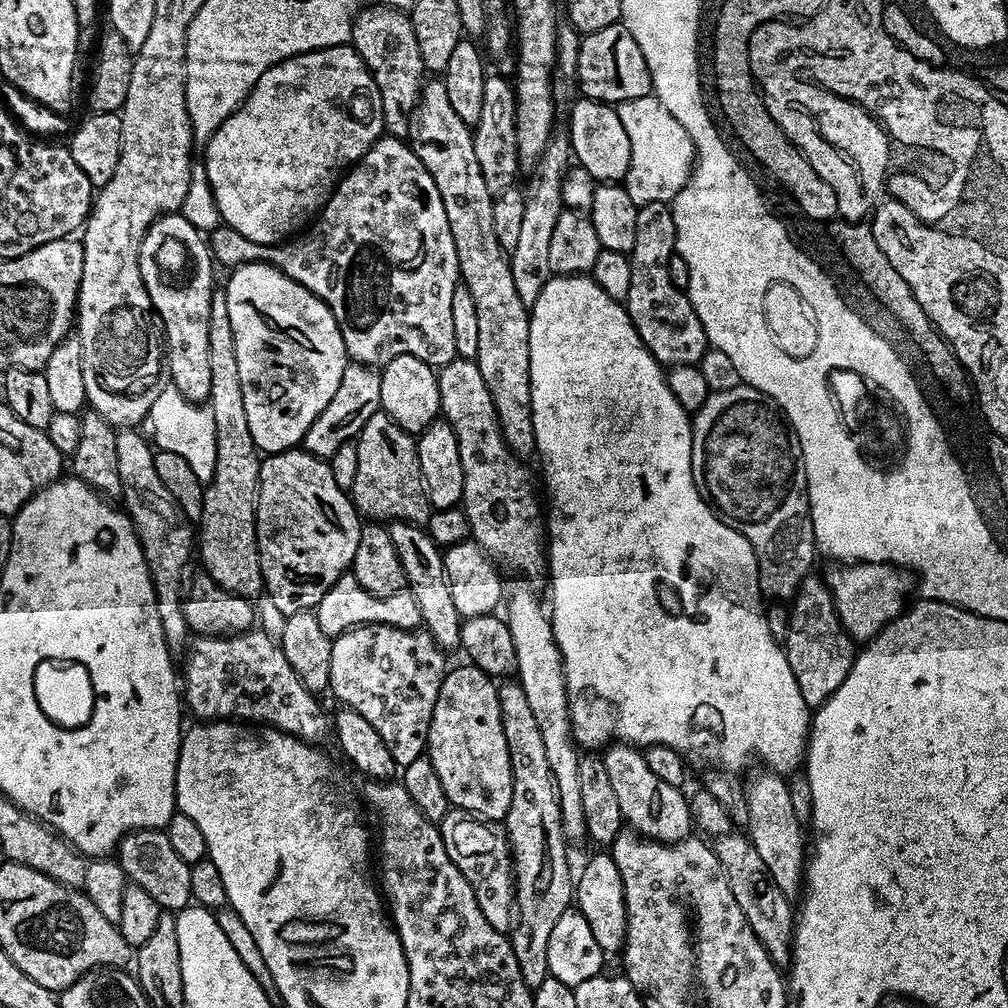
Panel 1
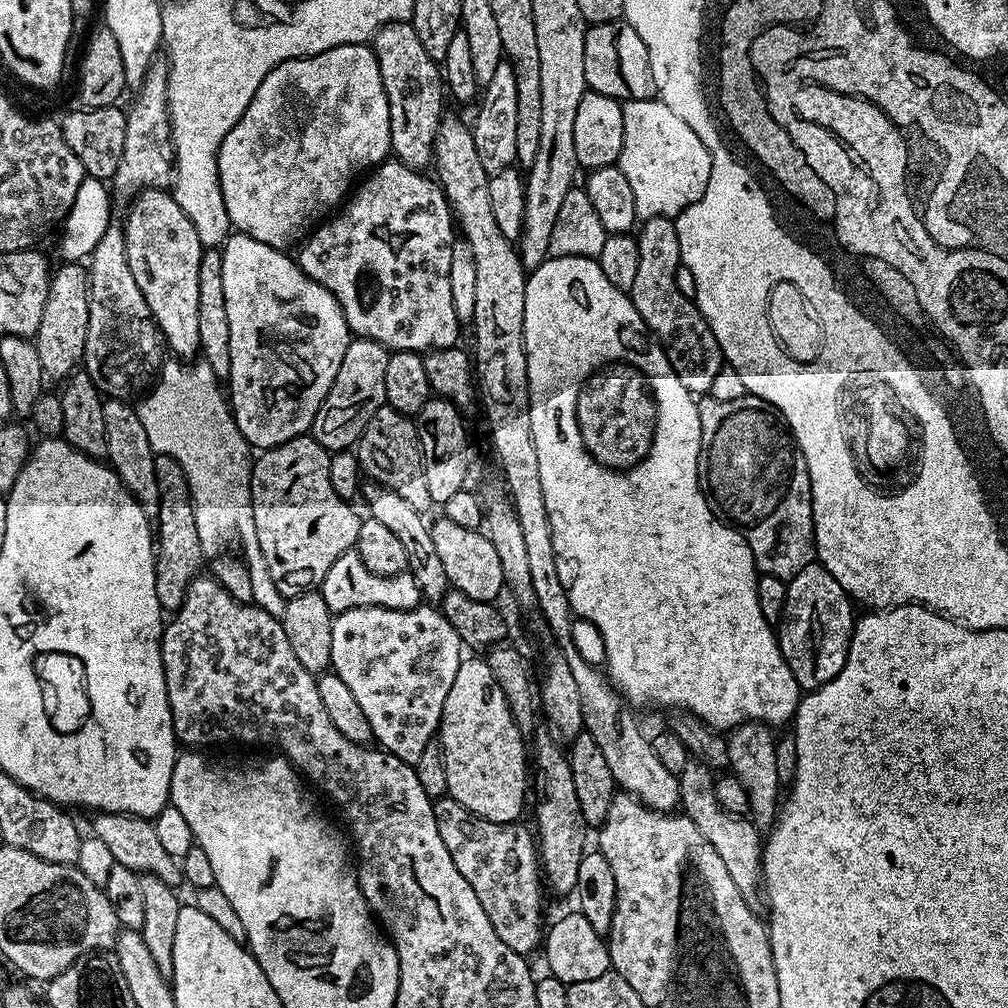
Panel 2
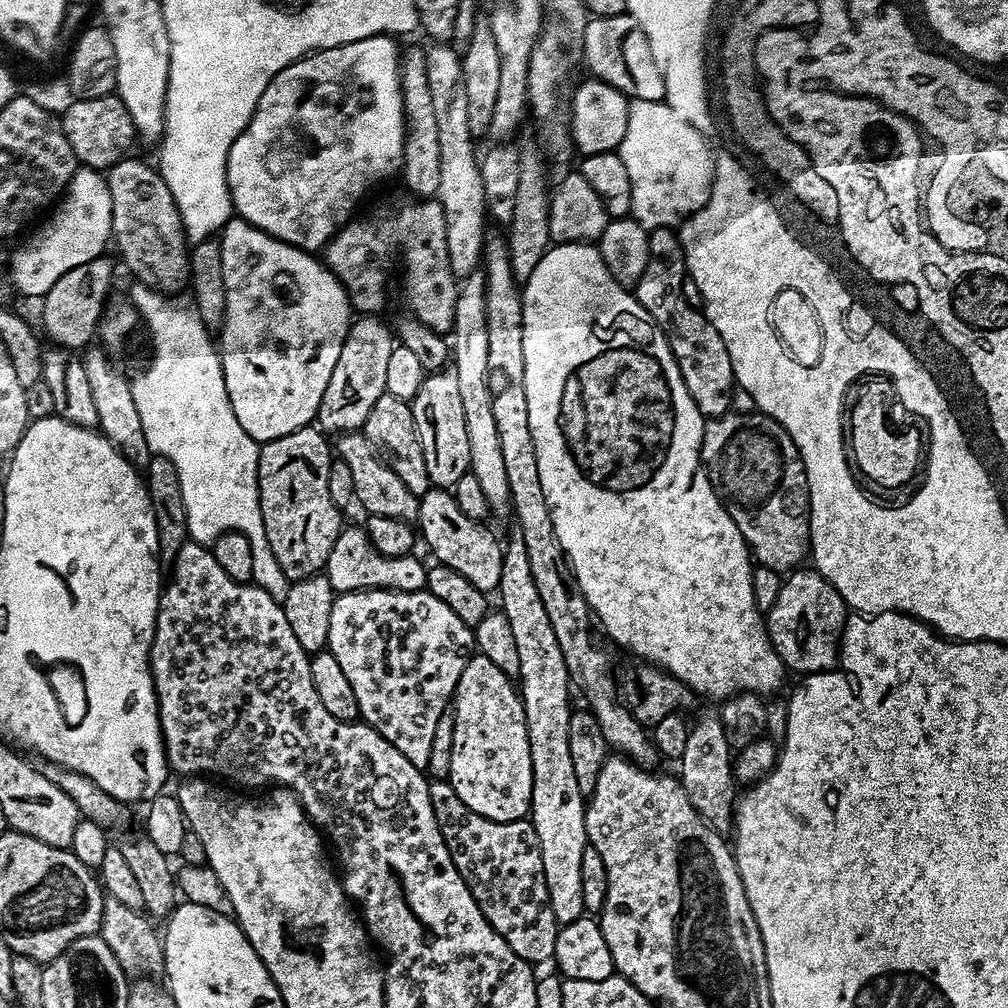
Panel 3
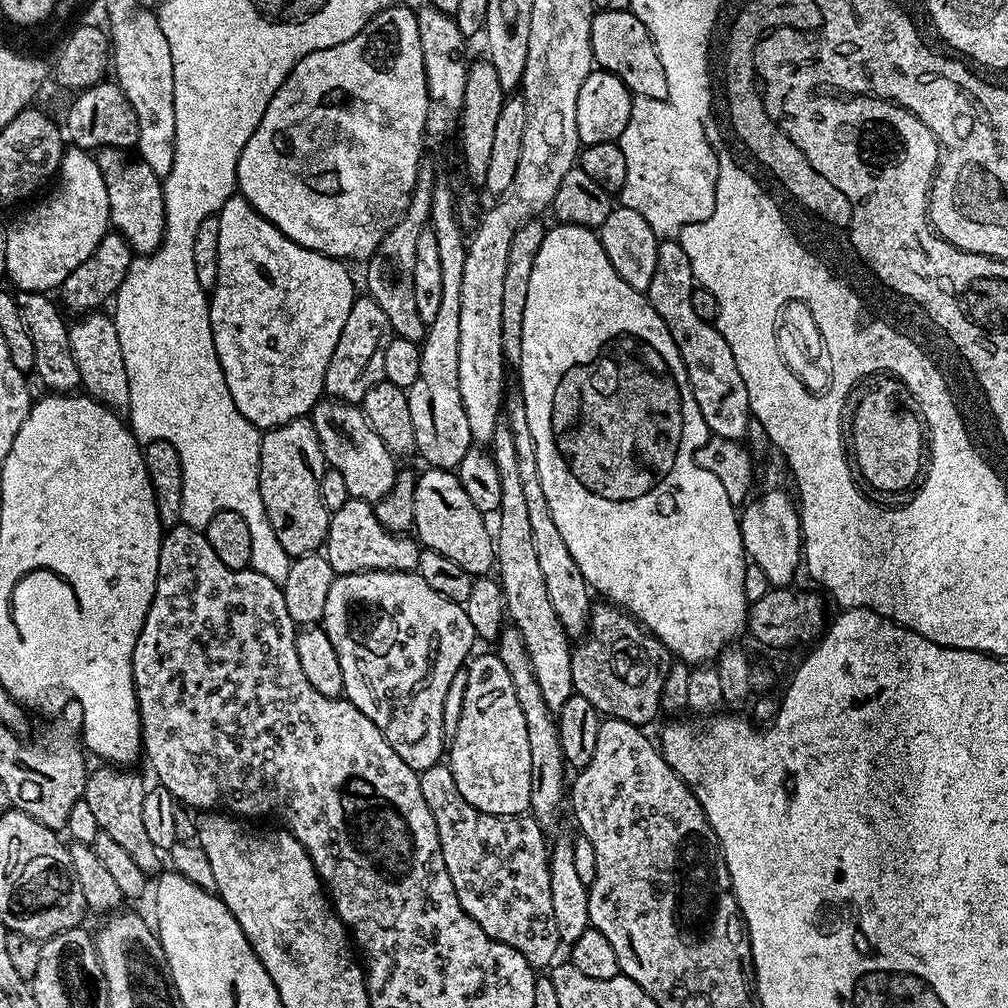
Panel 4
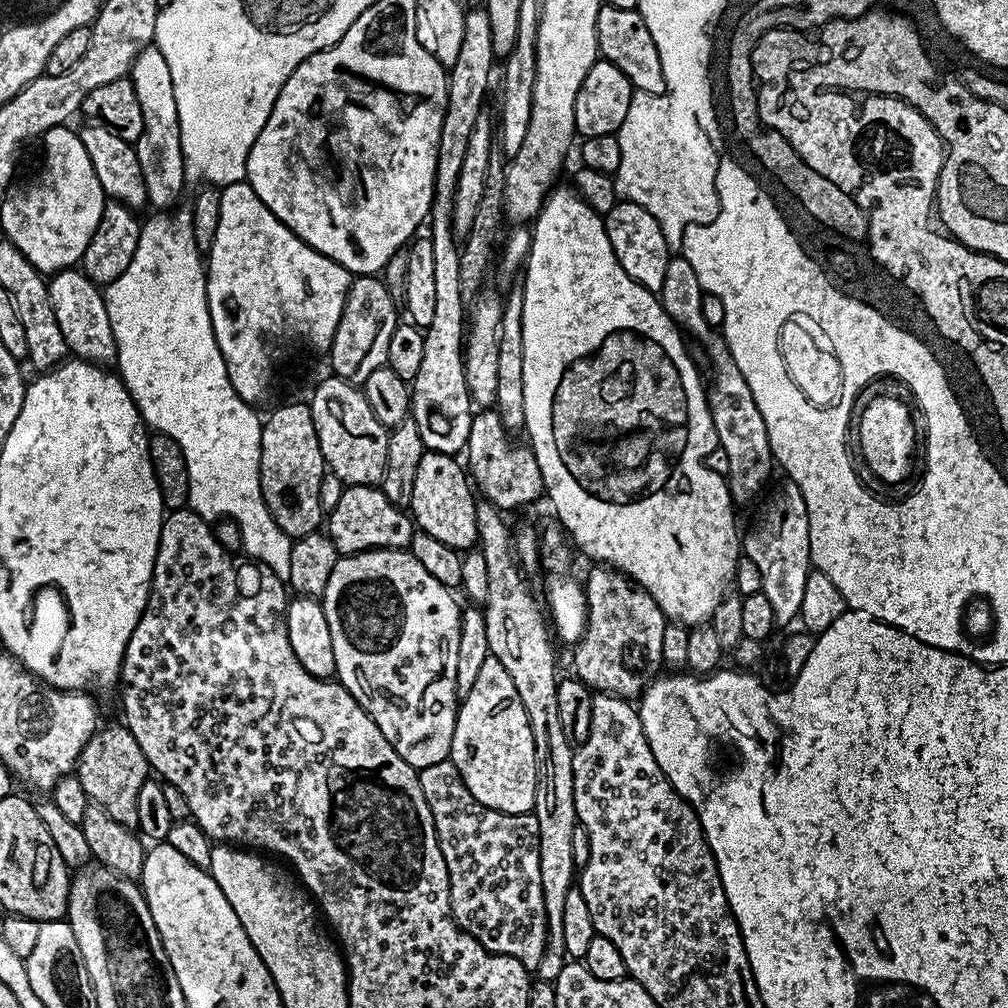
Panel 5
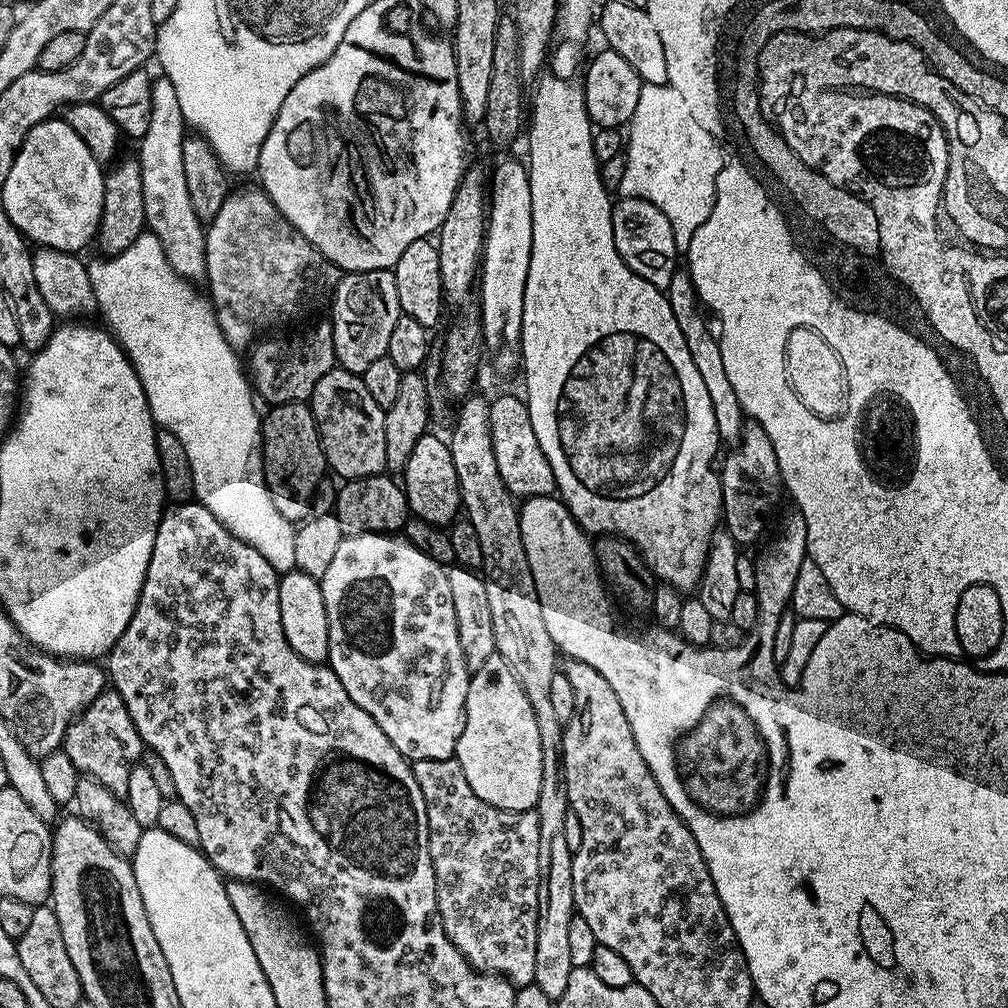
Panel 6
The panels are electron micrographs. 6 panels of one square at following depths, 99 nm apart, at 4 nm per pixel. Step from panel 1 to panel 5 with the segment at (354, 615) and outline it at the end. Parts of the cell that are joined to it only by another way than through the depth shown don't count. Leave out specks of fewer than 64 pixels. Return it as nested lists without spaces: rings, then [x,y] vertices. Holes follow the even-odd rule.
[[[371,484],[345,487],[342,498],[338,498],[338,506],[326,516],[326,534],[334,542],[337,553],[346,556],[369,552],[372,548],[407,549],[411,545],[413,531],[411,515],[403,508],[396,508],[379,486]]]

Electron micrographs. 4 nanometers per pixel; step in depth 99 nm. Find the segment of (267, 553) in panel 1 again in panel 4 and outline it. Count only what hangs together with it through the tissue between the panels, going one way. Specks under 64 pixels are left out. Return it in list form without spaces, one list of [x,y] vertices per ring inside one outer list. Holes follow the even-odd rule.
[[[311,419],[291,420],[277,428],[267,429],[260,437],[260,493],[264,503],[264,513],[278,542],[282,542],[282,550],[286,550],[286,554],[290,557],[309,556],[328,539],[330,513],[322,502],[320,493],[325,467],[324,451],[318,442],[318,434]]]

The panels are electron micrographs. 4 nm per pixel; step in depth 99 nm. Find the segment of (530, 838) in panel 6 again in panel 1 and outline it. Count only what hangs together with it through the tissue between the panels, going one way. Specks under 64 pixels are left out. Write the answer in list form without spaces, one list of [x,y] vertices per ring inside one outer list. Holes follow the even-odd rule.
[[[449,807],[447,814],[438,823],[446,854],[450,854],[450,862],[458,866],[458,870],[470,882],[474,890],[474,898],[478,898],[478,910],[494,926],[494,930],[511,933],[514,923],[514,869],[512,854],[508,846],[508,838],[503,827],[477,818],[464,808]]]

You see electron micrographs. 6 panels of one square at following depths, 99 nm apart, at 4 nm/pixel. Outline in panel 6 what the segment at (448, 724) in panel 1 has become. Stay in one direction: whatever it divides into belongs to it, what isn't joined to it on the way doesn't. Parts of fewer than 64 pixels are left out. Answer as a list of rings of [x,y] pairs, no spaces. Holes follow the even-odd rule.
[[[491,656],[477,672],[469,675],[464,727],[460,729],[454,759],[462,766],[462,774],[466,774],[466,782],[470,782],[470,790],[474,790],[482,802],[490,802],[490,806],[511,812],[535,809],[538,790],[542,790],[542,741],[538,738],[538,718],[534,718],[534,710],[530,710],[526,690],[522,690],[510,666],[506,666],[506,658]]]

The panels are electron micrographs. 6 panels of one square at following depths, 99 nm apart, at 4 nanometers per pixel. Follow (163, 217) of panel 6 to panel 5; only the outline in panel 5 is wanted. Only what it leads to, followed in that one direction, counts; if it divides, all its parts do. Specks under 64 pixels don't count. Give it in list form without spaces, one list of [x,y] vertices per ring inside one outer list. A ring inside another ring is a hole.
[[[155,46],[142,49],[134,58],[130,79],[134,92],[138,94],[138,104],[142,106],[142,138],[136,140],[138,162],[142,162],[142,178],[146,178],[148,204],[156,210],[172,210],[177,207],[184,192],[184,155],[180,137],[178,101],[174,99],[174,82],[170,79],[170,65],[162,50]]]

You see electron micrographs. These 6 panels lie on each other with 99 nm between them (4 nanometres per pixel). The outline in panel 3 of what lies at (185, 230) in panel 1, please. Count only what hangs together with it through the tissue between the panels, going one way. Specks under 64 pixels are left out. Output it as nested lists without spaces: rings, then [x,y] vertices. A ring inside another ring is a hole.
[[[125,158],[120,160],[113,166],[107,169],[106,179],[108,182],[108,189],[110,190],[110,206],[112,207],[112,240],[114,241],[114,248],[120,251],[120,256],[124,259],[124,264],[130,271],[136,275],[135,279],[139,283],[145,284],[147,288],[152,288],[157,294],[172,294],[175,293],[175,288],[180,288],[189,283],[190,277],[188,274],[188,254],[190,245],[184,236],[184,223],[178,214],[178,206],[174,206],[174,194],[170,194],[170,186],[166,186],[166,182],[160,177],[159,171],[155,167],[152,168],[144,160],[132,160],[133,158]]]

